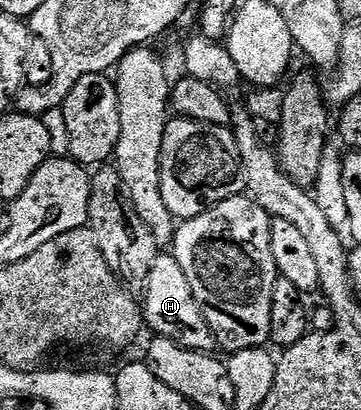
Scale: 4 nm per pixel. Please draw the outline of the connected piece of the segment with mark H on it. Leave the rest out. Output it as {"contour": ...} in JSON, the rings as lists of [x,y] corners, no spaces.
{"contour":[[[164,253],[154,260],[147,280],[142,283],[142,313],[147,329],[152,329],[153,335],[174,340],[174,344],[182,344],[182,348],[211,354],[217,349],[216,338],[206,324],[204,311],[196,303],[194,292],[190,292],[190,280],[186,280],[186,272],[182,272],[176,257],[171,253]]]}

